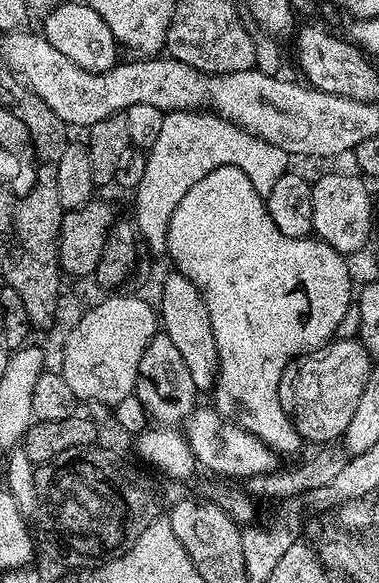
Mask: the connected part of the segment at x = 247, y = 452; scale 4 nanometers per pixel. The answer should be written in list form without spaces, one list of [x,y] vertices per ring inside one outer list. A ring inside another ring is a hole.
[[[213,407],[195,408],[184,422],[184,434],[195,462],[201,468],[203,465],[210,473],[219,473],[222,477],[249,479],[265,473],[273,473],[279,468],[279,454],[266,446],[259,437],[253,437],[246,429],[223,417]]]

